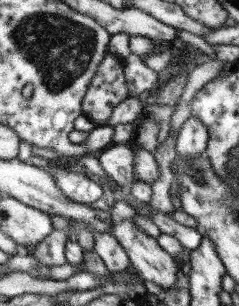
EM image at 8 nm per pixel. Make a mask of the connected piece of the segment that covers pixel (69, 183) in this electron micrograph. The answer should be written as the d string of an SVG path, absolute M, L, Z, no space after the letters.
M54 164L54 169L50 175L54 176L56 186L72 200L72 202L92 203L102 198L102 187L97 179L92 179L88 173L74 173L66 171L64 167L58 169Z

